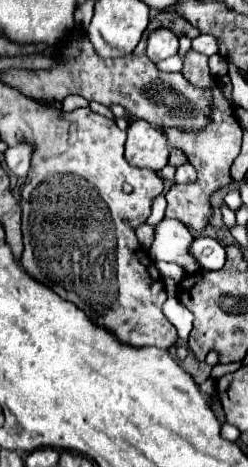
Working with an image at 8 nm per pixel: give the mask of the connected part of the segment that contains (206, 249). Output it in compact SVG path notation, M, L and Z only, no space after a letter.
M198 235L192 243L192 253L200 261L202 269L220 269L226 261L224 245L212 237Z

